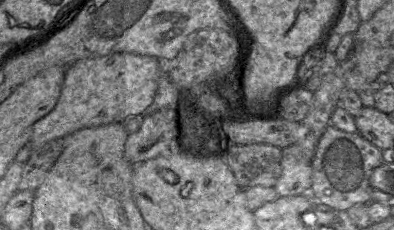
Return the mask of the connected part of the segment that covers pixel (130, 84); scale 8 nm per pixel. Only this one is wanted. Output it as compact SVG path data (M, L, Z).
M124 52L113 53L113 54L109 54L109 55L101 56L101 57L82 59L82 60L75 62L71 66L68 66L66 68L64 83L63 83L61 94L60 94L60 97L58 99L56 106L46 116L39 119L37 122L33 124L30 140L28 144L20 151L20 156L17 158L17 160L23 162L23 169L24 169L24 164L25 164L26 159L29 156L29 153L32 150L39 149L47 142L50 142L55 139L63 139L67 135L72 134L80 129L97 127L97 126L107 125L107 124L116 123L116 122L123 123L129 117L143 116L143 114L148 109L148 107L153 103L156 92L159 87L159 83L163 76L164 76L164 63L158 60L157 58L152 57L152 56L138 55L138 54L124 53Z

